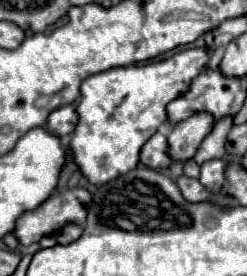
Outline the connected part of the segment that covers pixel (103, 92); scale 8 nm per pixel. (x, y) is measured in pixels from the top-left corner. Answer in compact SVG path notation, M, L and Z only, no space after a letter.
M191 48L173 54L167 60L113 68L89 76L81 86L81 100L77 104L79 124L71 140L71 150L77 166L91 184L107 184L139 164L143 144L167 122L167 104L187 94L193 78L205 70L209 62L207 48Z

